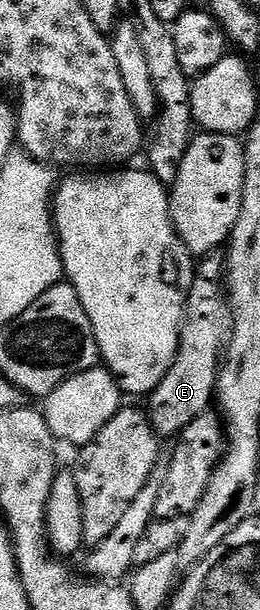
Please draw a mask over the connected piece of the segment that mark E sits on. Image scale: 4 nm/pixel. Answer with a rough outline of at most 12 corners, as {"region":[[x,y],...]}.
{"region":[[224,255],[203,256],[180,347],[146,399],[157,436],[213,406],[226,343]]}

